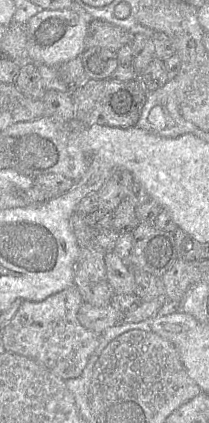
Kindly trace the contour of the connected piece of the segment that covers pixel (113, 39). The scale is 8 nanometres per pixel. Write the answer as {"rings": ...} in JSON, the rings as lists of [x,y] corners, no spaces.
{"rings":[[[93,19],[84,40],[85,49],[100,47],[117,52],[125,44],[131,44],[134,34],[112,23]]]}

